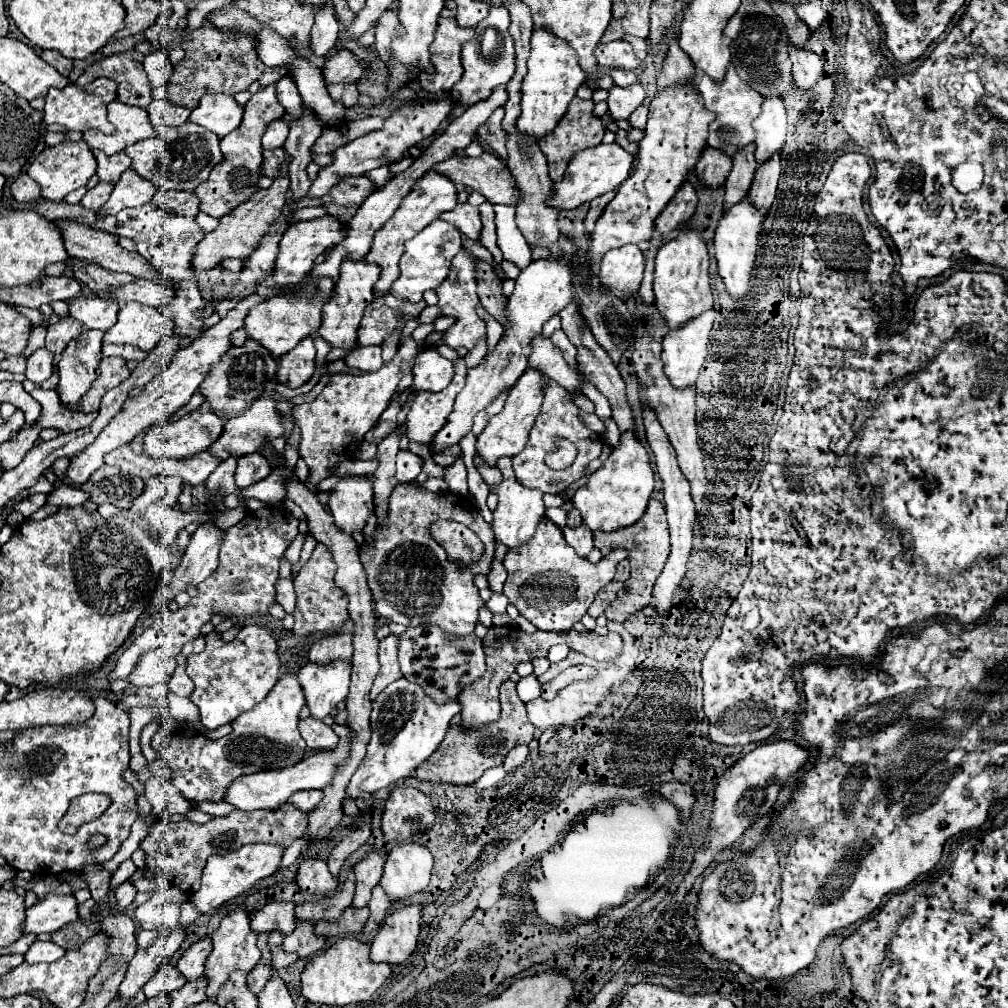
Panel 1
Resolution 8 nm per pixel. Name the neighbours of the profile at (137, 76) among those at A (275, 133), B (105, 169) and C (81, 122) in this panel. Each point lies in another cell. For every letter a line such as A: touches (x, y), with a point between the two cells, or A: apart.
A: apart
B: apart
C: touches (100, 77)

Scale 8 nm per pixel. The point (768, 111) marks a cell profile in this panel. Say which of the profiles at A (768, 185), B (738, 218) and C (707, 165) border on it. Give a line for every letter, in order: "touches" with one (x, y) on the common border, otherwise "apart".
A: touches (769, 157)
B: apart
C: apart

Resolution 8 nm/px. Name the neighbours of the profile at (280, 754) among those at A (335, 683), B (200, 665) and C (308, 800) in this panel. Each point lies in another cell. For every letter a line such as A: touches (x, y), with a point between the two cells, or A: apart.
A: touches (301, 686)
B: touches (256, 703)
C: apart

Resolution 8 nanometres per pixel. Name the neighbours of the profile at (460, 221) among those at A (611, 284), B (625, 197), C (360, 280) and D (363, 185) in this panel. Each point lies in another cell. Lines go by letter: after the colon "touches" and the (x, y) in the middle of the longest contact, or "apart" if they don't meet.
A: apart
B: apart
C: apart
D: apart

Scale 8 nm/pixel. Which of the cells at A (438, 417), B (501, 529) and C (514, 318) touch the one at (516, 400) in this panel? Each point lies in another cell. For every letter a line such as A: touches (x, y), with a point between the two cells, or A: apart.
A: apart
B: touches (501, 456)
C: touches (518, 379)

